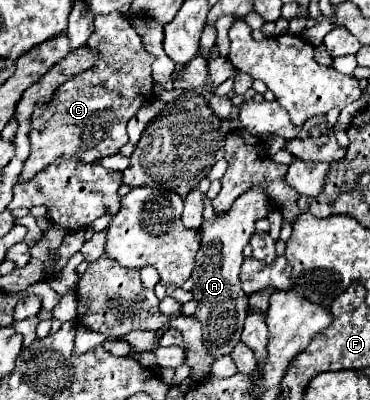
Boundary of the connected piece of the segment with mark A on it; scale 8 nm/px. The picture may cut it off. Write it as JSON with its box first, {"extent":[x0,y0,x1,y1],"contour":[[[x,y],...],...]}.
{"extent":[192,188,268,358],"contour":[[[252,188],[242,194],[226,216],[216,218],[212,222],[204,222],[200,230],[200,250],[196,254],[196,270],[192,272],[194,280],[194,300],[198,302],[196,318],[202,324],[202,338],[208,354],[212,358],[226,356],[240,342],[240,334],[244,330],[244,318],[248,314],[248,298],[240,288],[238,272],[244,262],[244,246],[250,242],[254,234],[256,220],[268,216],[268,198],[262,188]]]}

